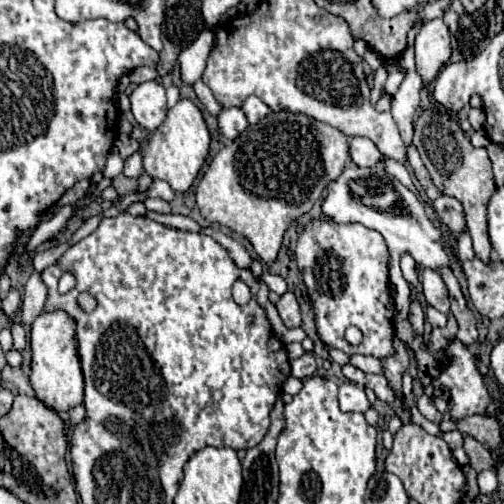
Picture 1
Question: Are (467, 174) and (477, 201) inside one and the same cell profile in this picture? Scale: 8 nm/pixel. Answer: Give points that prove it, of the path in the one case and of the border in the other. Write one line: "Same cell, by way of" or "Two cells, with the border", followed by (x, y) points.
Same cell, by way of (473, 188)

